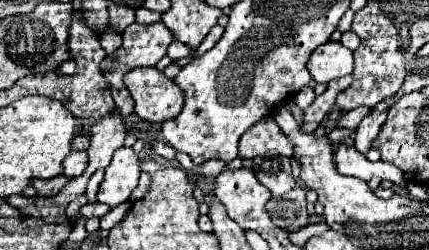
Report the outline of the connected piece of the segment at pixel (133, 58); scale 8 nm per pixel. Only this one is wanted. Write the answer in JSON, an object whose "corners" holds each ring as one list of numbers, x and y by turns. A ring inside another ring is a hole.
{"corners":[[133,22,123,30,121,36,123,36,121,48,117,48,111,54,111,62,105,62,105,60,101,62,101,72,107,78,109,86,111,86,111,94,113,94,113,100,115,100,121,116,125,118,125,116,129,116,133,112,135,104,133,104,133,98,131,98,131,94,127,92,127,88,123,84,123,76,129,70,137,68,137,66,155,66,167,54,167,46,171,44,173,34,163,22,155,22,155,24,137,24,137,22]]}

